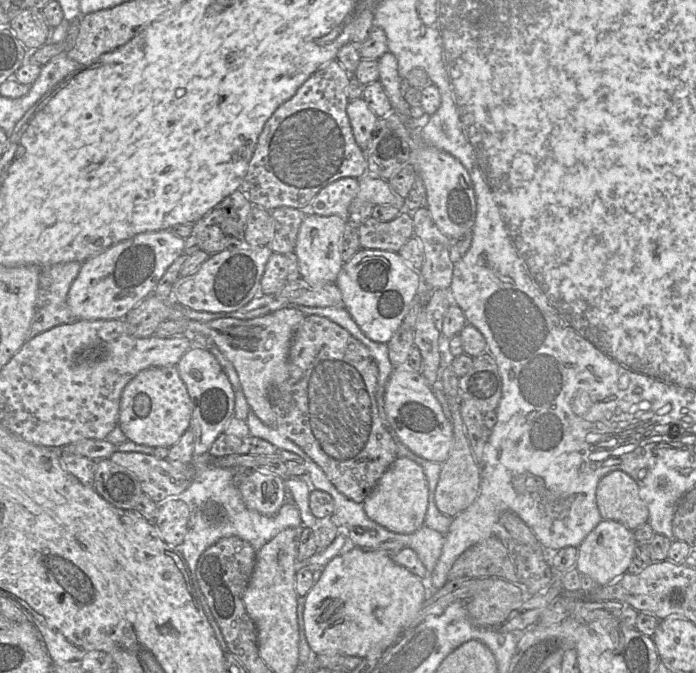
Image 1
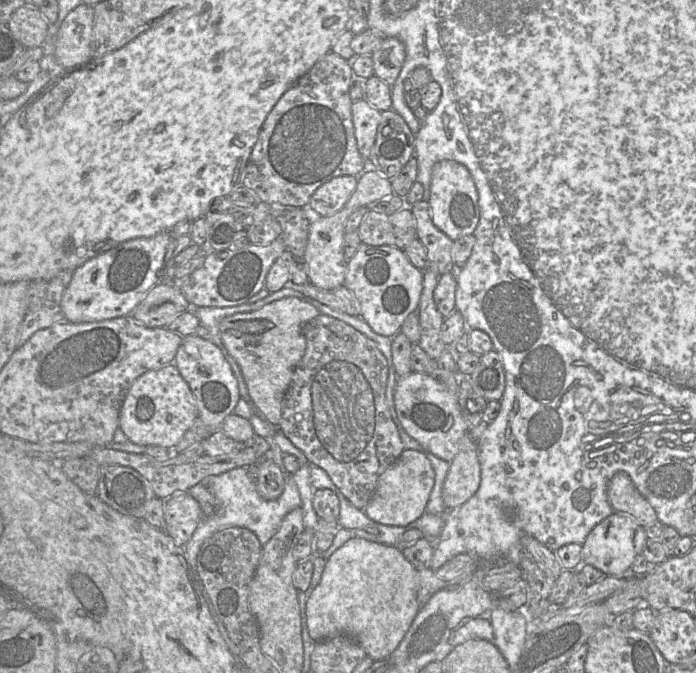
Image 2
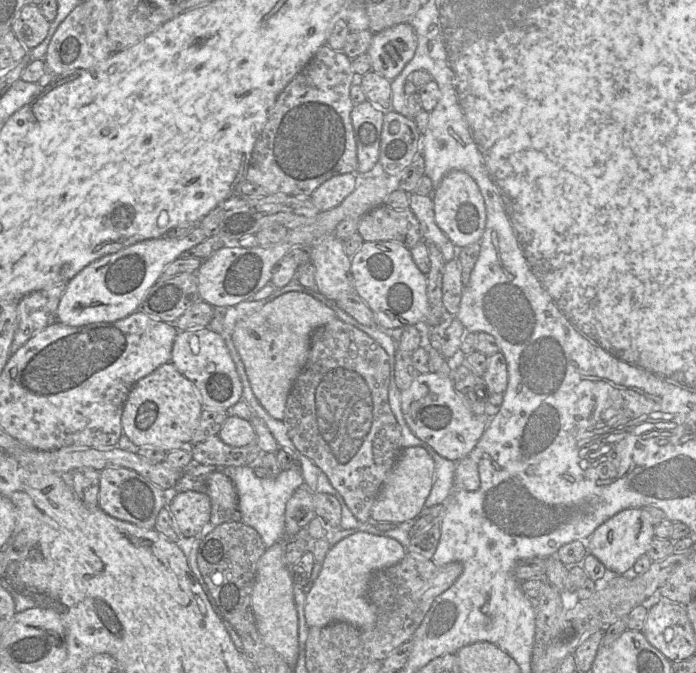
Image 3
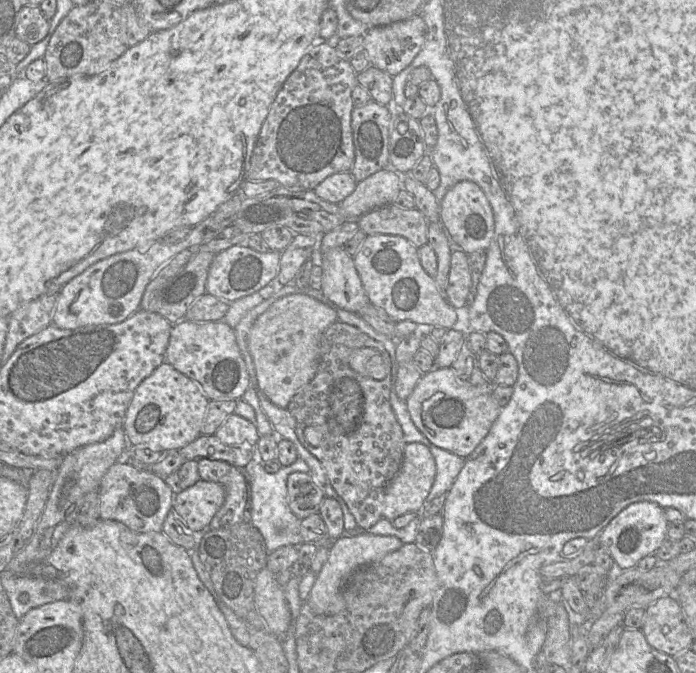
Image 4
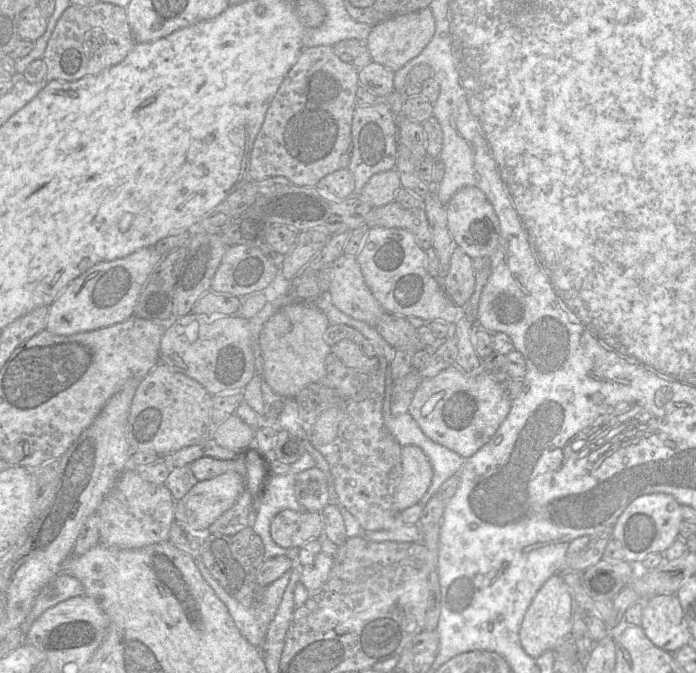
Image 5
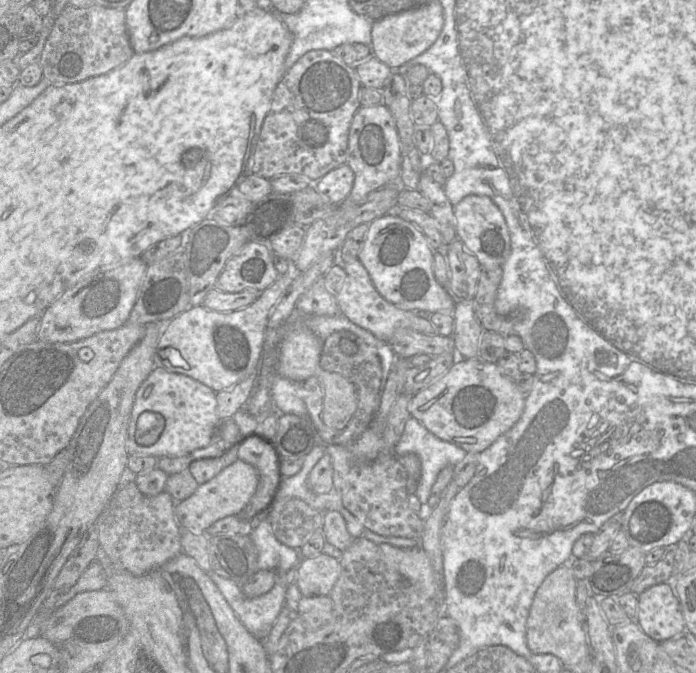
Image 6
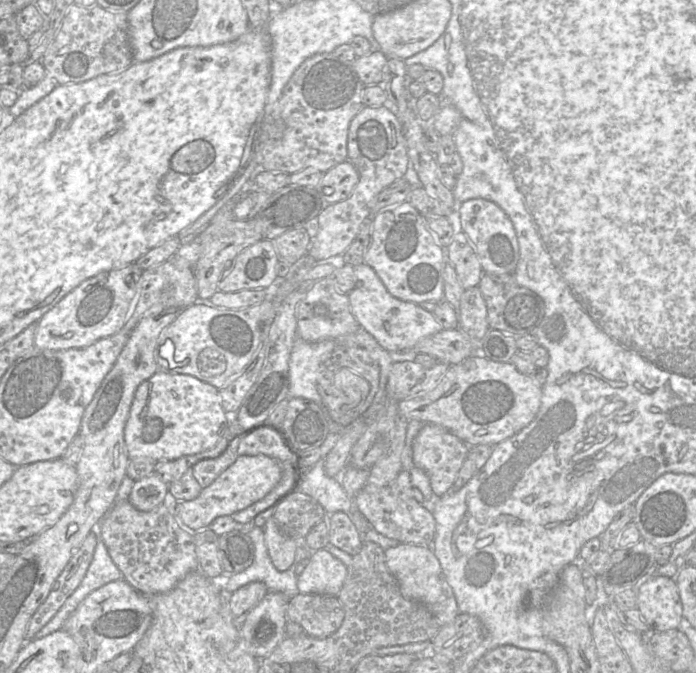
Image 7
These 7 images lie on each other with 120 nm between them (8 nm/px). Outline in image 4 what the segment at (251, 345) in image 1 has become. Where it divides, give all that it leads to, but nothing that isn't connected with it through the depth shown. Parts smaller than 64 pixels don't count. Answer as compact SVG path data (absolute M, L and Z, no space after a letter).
M292 294L275 301L254 322L248 341L260 389L268 399L280 408L286 408L292 397L315 376L320 356L320 340L323 332L338 320L336 311L312 297Z

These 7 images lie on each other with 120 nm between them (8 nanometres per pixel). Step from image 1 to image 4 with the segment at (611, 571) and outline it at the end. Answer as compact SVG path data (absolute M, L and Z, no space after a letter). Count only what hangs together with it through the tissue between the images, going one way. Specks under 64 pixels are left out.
M650 501L634 502L616 515L597 537L600 546L608 549L614 562L622 569L636 567L638 561L654 554L667 538L668 521L664 509Z

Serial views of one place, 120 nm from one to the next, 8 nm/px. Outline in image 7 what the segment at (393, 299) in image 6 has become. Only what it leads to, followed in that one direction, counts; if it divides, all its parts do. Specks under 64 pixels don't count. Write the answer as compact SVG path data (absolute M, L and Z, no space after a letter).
M407 201L373 215L364 263L376 272L388 292L397 299L413 303L444 300L446 250L428 228L425 217Z

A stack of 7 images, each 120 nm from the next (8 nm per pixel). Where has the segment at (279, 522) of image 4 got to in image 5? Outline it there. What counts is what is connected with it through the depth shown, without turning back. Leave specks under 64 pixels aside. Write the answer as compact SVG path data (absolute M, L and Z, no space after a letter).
M305 451L296 462L290 465L290 469L287 473L271 475L270 470L268 470L269 476L263 482L261 494L257 499L254 499L253 502L253 509L257 509L257 517L253 525L253 530L261 538L263 542L265 549L265 559L284 555L292 560L293 558L296 558L298 556L299 548L283 548L273 541L270 533L270 527L271 522L273 518L276 516L276 514L283 510L290 509L297 512L307 511L297 501L297 498L295 496L294 491L295 476L298 473L303 472L304 470L307 470L309 468L313 468L315 466L316 466L315 460L308 452Z

